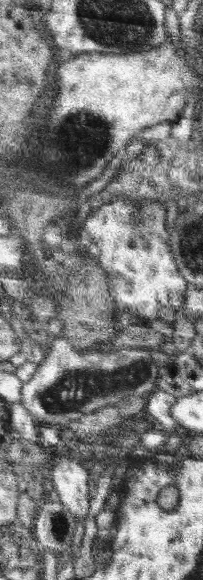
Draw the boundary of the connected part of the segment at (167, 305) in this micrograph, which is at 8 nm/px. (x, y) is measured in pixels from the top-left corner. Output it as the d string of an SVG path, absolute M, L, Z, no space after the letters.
M125 198L113 199L109 204L93 210L82 220L79 243L84 249L84 254L99 262L101 267L108 272L109 280L112 280L111 293L115 295L117 311L131 312L143 318L144 323L152 320L163 320L173 325L175 312L184 306L187 282L177 269L173 255L168 245L168 233L165 229L166 208L161 202L149 202L135 210L135 206L129 206Z

